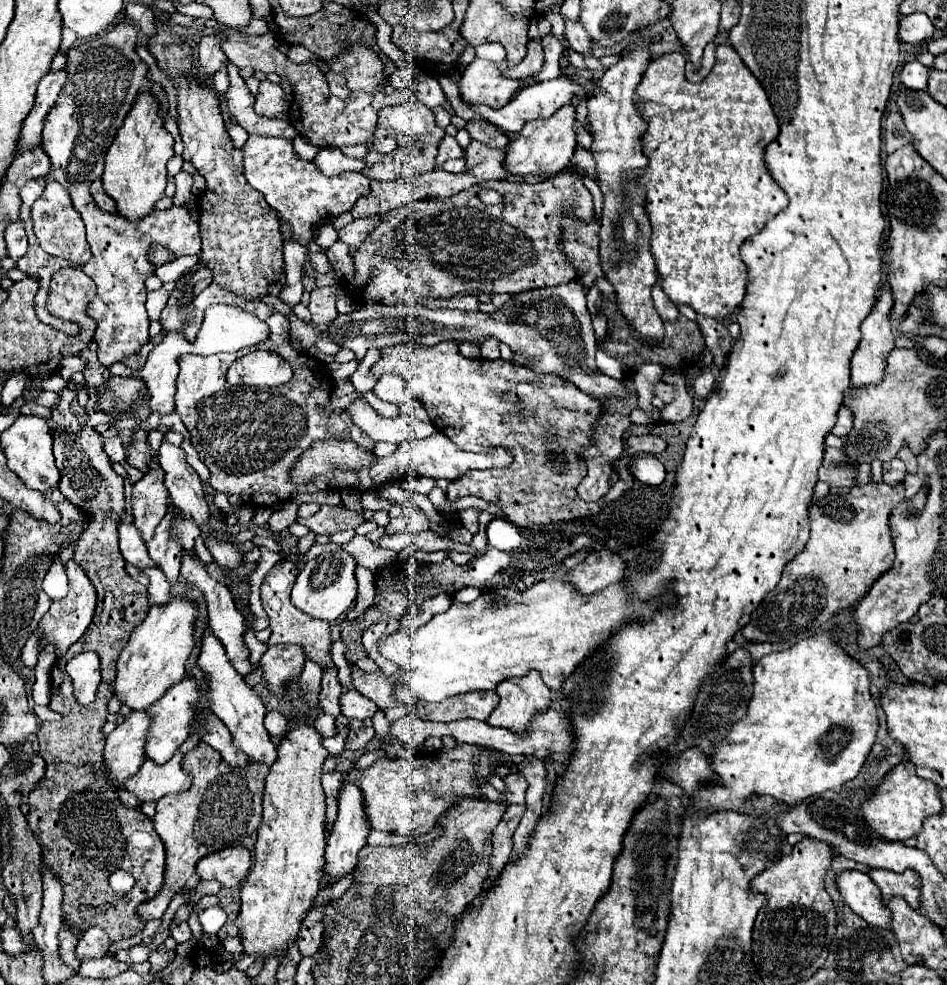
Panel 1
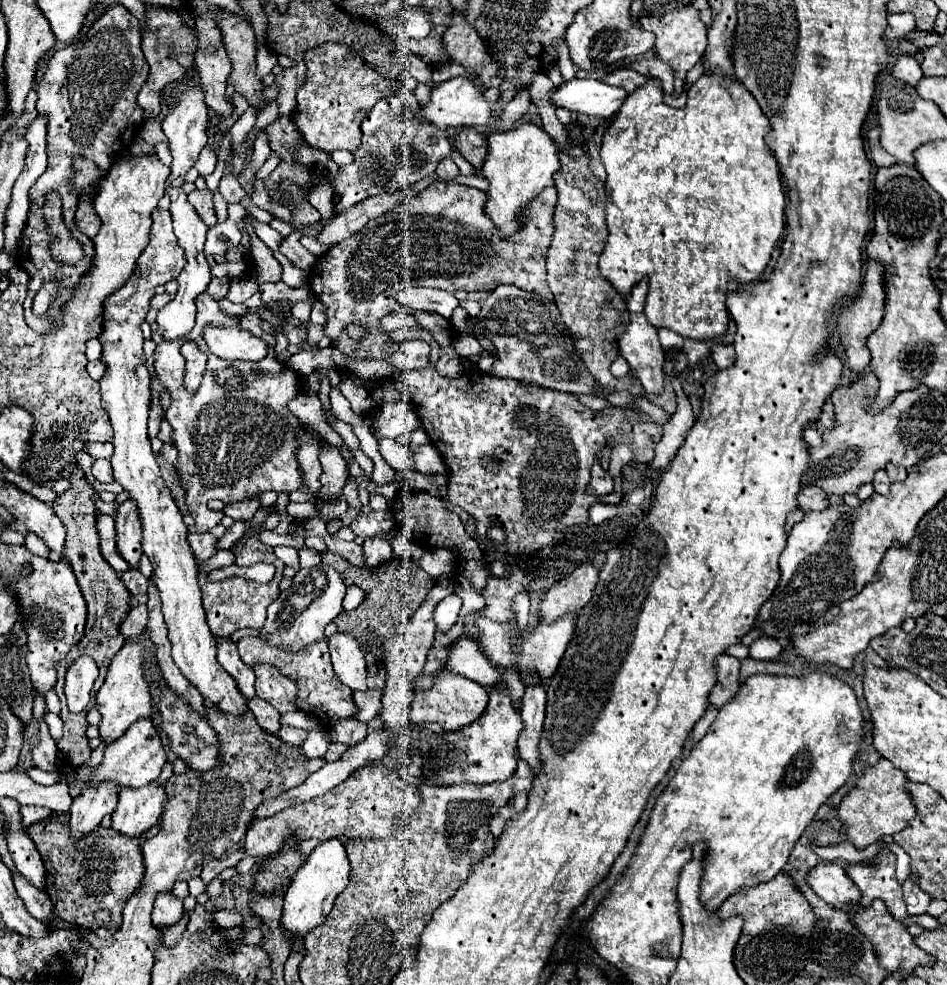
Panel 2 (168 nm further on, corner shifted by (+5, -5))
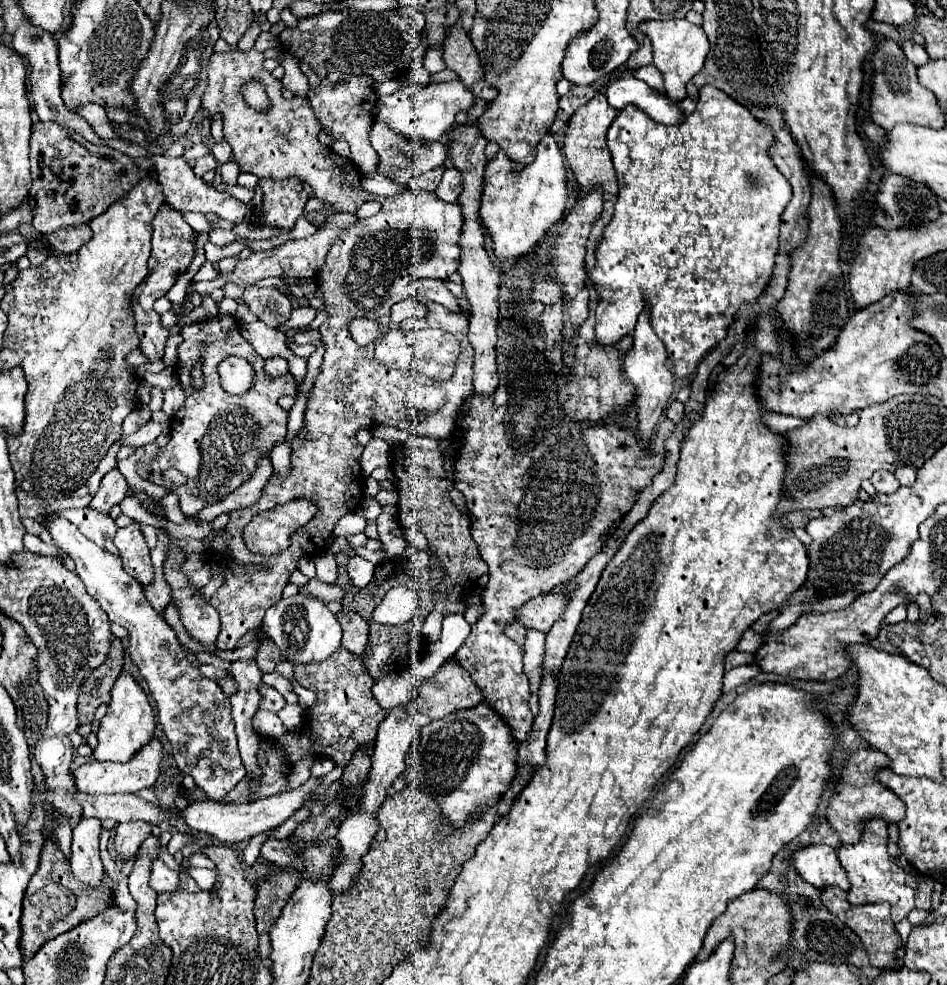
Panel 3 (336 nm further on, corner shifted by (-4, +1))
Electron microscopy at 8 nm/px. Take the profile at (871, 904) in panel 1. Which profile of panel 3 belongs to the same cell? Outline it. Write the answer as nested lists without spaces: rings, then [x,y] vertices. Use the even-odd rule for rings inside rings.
[[[810,844],[808,848],[796,850],[790,856],[792,866],[796,872],[812,886],[824,888],[824,886],[840,886],[840,888],[850,888],[846,872],[842,870],[836,848],[826,846],[826,844]]]

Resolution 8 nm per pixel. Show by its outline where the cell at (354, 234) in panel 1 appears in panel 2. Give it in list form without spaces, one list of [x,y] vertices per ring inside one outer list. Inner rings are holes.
[[[304,236],[301,238],[301,244],[315,257],[322,256],[322,254],[326,254],[331,247],[326,245],[322,245],[318,242],[316,237],[312,236]]]

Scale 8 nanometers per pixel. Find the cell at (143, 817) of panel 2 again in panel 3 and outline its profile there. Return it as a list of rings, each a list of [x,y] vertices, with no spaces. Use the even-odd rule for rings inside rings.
[[[142,820],[118,824],[116,826],[116,838],[114,838],[114,844],[112,844],[116,858],[122,860],[122,862],[132,860],[138,854],[142,842],[150,836],[150,830],[152,830],[152,826],[142,822]]]

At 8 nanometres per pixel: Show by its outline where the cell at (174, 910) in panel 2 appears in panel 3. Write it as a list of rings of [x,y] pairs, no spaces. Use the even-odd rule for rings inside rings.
[[[156,858],[156,860],[152,860],[150,886],[156,892],[174,892],[178,886],[178,872],[170,870],[160,858]]]

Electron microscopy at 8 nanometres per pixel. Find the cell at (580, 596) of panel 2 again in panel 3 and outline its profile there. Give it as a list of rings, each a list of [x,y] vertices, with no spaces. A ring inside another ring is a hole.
[[[562,586],[560,592],[550,592],[550,594],[540,594],[534,600],[522,604],[518,612],[514,612],[514,620],[526,626],[528,630],[540,630],[548,632],[552,624],[560,618],[566,606],[566,586]]]

